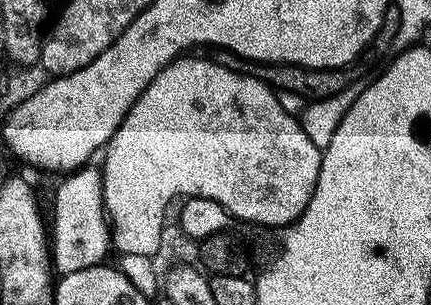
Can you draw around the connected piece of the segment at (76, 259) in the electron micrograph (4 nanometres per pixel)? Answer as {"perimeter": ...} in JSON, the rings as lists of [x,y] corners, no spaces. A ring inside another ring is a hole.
{"perimeter":[[[84,168],[72,173],[59,186],[55,194],[55,222],[53,218],[53,266],[60,275],[73,272],[85,272],[85,268],[104,265],[108,261],[107,253],[112,253],[111,223],[105,208],[105,196],[103,195],[103,171],[102,169]]]}

